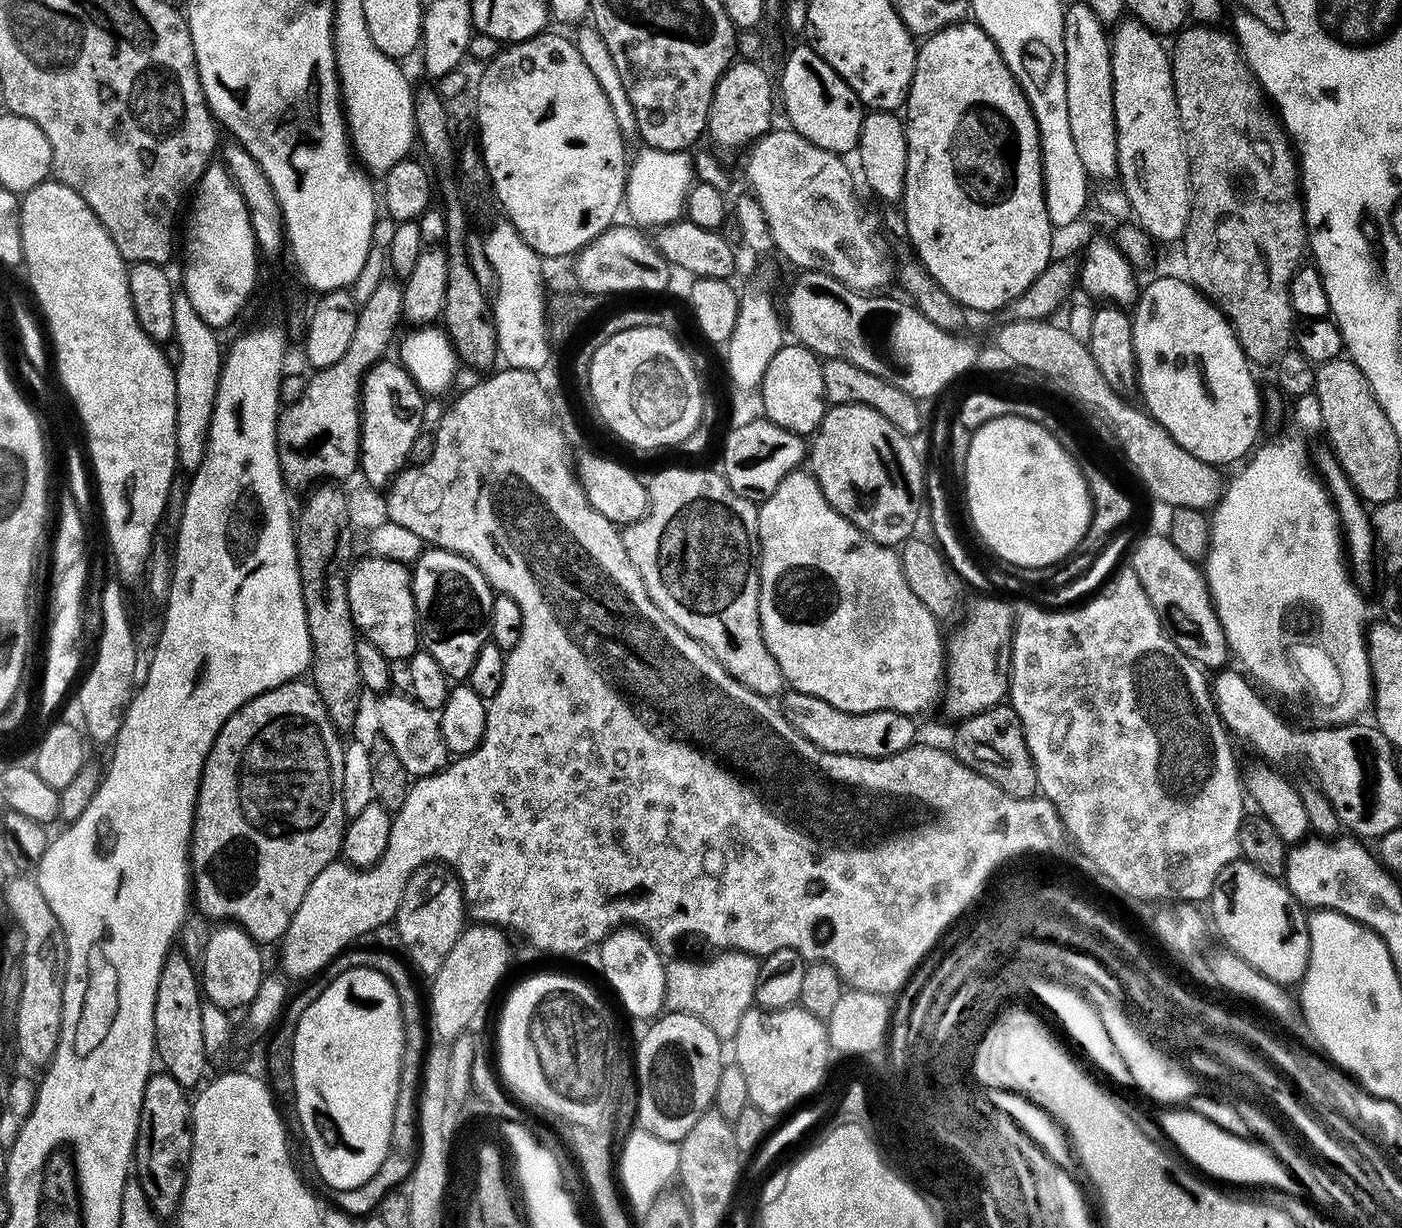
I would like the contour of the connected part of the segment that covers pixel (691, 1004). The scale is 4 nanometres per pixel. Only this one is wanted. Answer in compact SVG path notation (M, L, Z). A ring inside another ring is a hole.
M720 950L712 956L709 960L668 960L664 966L664 973L666 974L666 990L664 991L664 1003L667 1011L681 1012L682 1014L690 1014L694 1018L698 1018L702 1022L706 1022L706 1026L710 1026L710 1030L714 1030L716 1037L721 1042L735 1041L738 1034L738 1022L742 1022L742 1014L746 1014L748 1009L753 1007L756 999L756 983L760 980L760 965L761 961L757 957L752 956L749 952L733 952L731 950Z

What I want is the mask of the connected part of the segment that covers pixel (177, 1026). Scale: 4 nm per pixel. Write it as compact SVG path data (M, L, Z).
M177 950L169 951L164 957L164 965L158 978L158 990L154 998L154 1034L156 1035L155 1059L162 1063L163 1071L169 1072L175 1080L186 1090L191 1084L199 1085L205 1079L204 1067L210 1061L210 1055L202 1038L202 1008L205 1001L202 999L201 981L198 979L197 969Z

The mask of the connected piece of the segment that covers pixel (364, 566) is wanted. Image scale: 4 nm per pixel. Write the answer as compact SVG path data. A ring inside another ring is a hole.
M365 555L365 560L357 559L351 565L348 574L348 601L350 602L350 614L352 622L356 626L356 631L361 637L370 642L374 642L374 646L378 646L378 650L382 650L382 654L386 654L386 658L391 660L409 660L411 656L418 651L418 629L416 627L416 607L414 606L414 594L412 593L412 574L409 565L402 564L398 560L391 560L385 556Z

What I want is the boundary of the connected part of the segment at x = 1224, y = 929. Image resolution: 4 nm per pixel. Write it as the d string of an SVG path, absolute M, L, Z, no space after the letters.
M1238 858L1218 874L1212 887L1211 904L1211 923L1215 931L1216 928L1220 931L1223 943L1230 951L1250 962L1254 970L1276 984L1299 985L1304 979L1310 950L1308 916L1279 879Z

